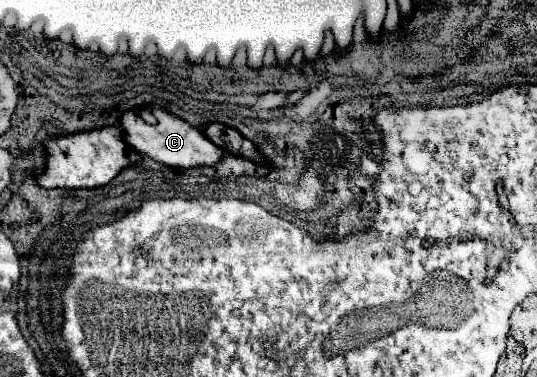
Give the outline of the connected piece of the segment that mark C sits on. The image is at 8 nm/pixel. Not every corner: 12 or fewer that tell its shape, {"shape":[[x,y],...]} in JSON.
{"shape":[[163,111],[121,117],[127,143],[167,167],[213,167],[225,151]]}

